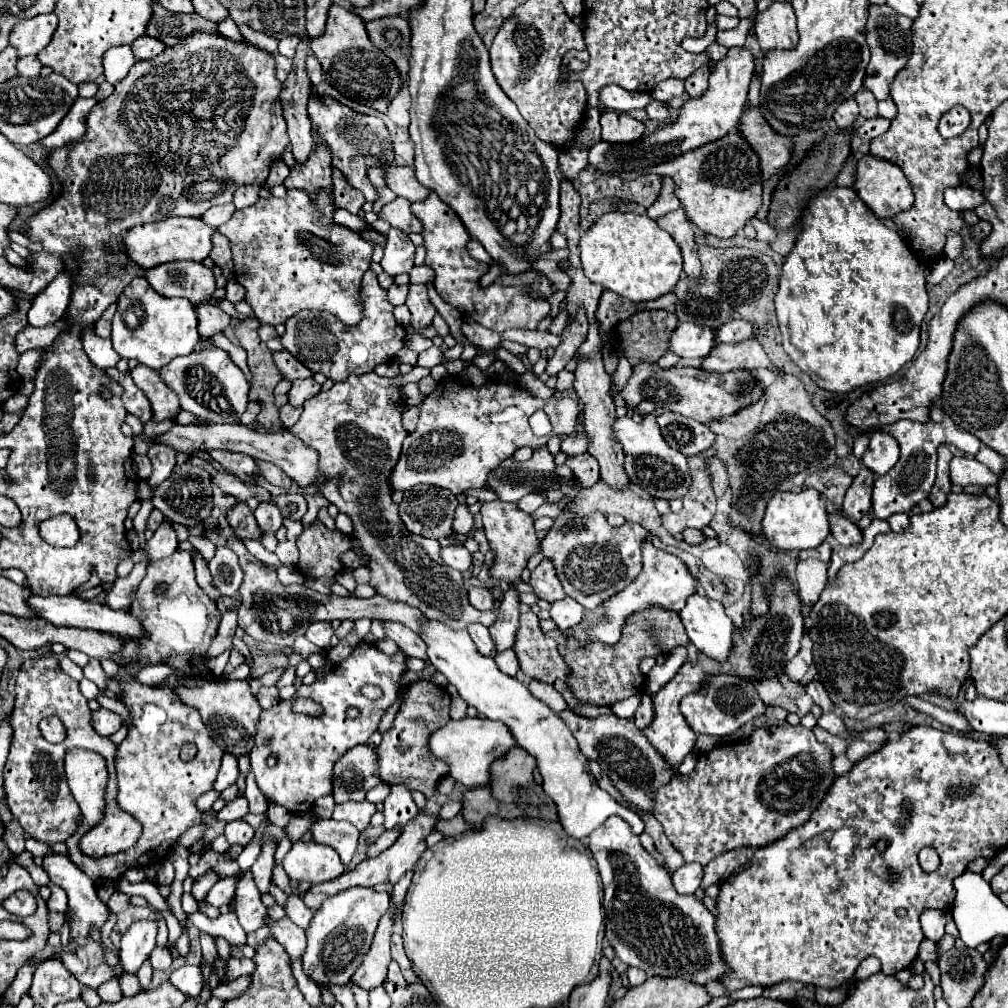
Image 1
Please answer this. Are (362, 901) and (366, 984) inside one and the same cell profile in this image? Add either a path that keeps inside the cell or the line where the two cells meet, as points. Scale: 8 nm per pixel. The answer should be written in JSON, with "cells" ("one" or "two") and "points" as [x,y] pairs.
{"cells":"two","points":[[349,984],[351,976],[357,970],[358,965],[361,965],[361,962],[365,959],[366,953],[369,952],[381,918],[392,907]]}

